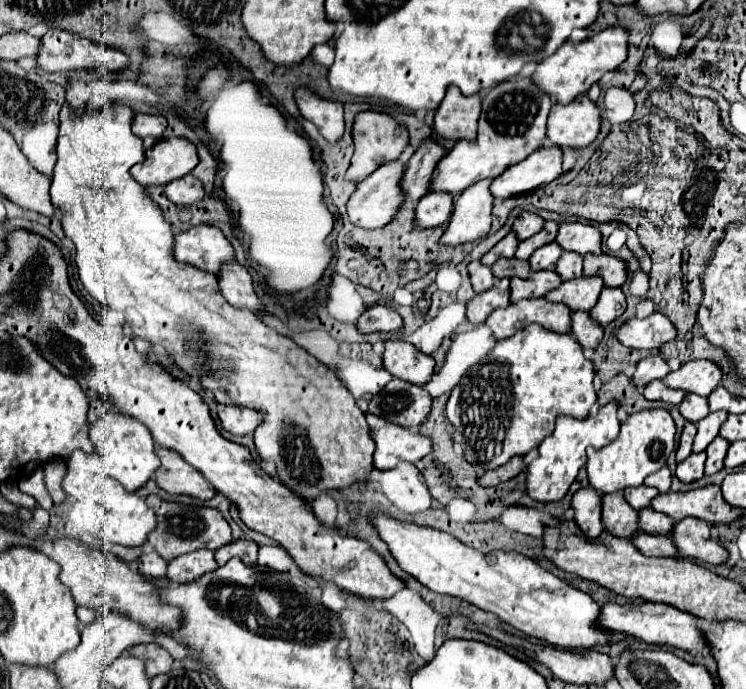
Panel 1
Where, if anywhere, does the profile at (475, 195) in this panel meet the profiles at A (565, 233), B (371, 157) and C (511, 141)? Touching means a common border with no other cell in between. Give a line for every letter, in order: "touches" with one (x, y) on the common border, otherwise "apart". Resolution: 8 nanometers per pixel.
A: apart
B: apart
C: touches (470, 184)

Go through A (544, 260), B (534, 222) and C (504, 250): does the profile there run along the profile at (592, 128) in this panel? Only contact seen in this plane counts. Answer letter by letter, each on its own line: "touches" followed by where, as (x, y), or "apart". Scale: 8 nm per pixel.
A: apart
B: apart
C: apart

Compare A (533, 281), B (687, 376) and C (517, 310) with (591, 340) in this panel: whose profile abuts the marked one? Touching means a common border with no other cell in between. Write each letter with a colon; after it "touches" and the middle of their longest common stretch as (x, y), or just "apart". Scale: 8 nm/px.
A: apart
B: apart
C: touches (571, 321)

